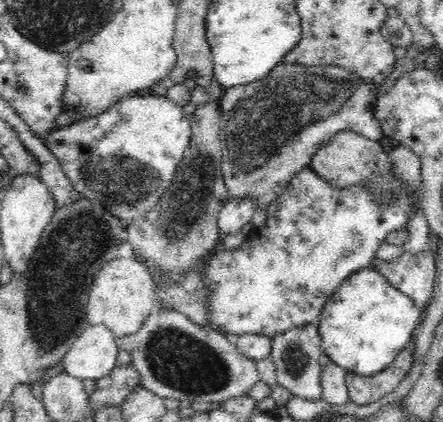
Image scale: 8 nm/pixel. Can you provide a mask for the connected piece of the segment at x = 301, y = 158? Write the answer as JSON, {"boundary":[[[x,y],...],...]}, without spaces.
{"boundary":[[[284,61],[276,65],[264,79],[247,83],[238,104],[231,110],[222,111],[220,118],[219,138],[223,151],[221,168],[230,200],[220,208],[218,214],[218,246],[222,245],[226,235],[241,231],[250,222],[255,209],[267,209],[294,174],[308,167],[320,146],[334,138],[339,131],[350,130],[366,139],[380,142],[385,135],[375,118],[374,109],[378,98],[372,93],[378,86],[359,79],[355,73],[341,67],[303,66]]]}

